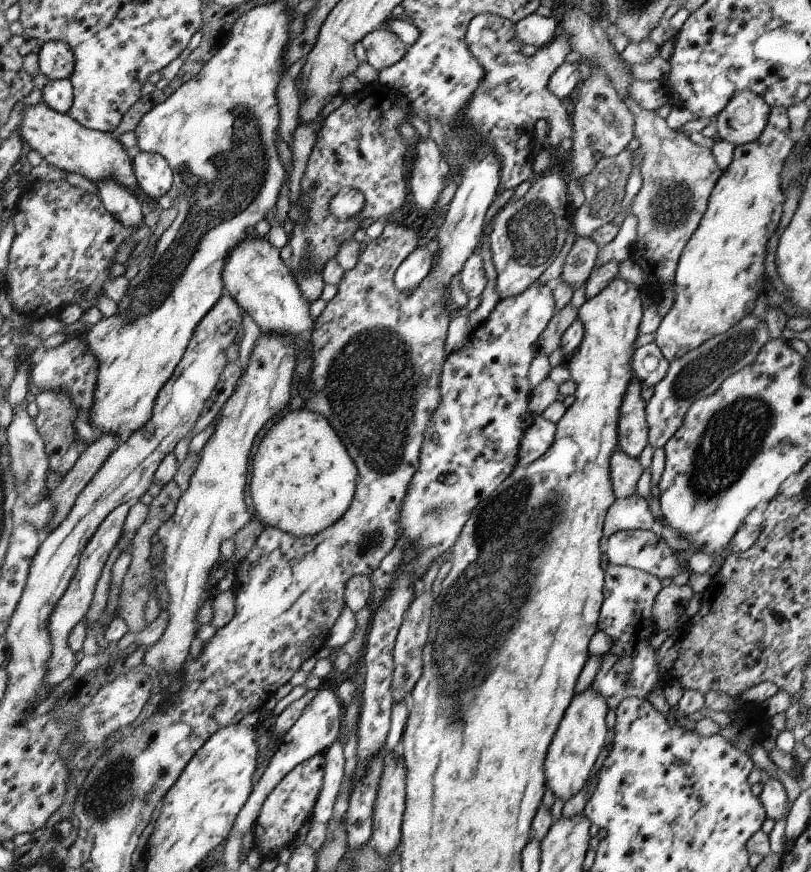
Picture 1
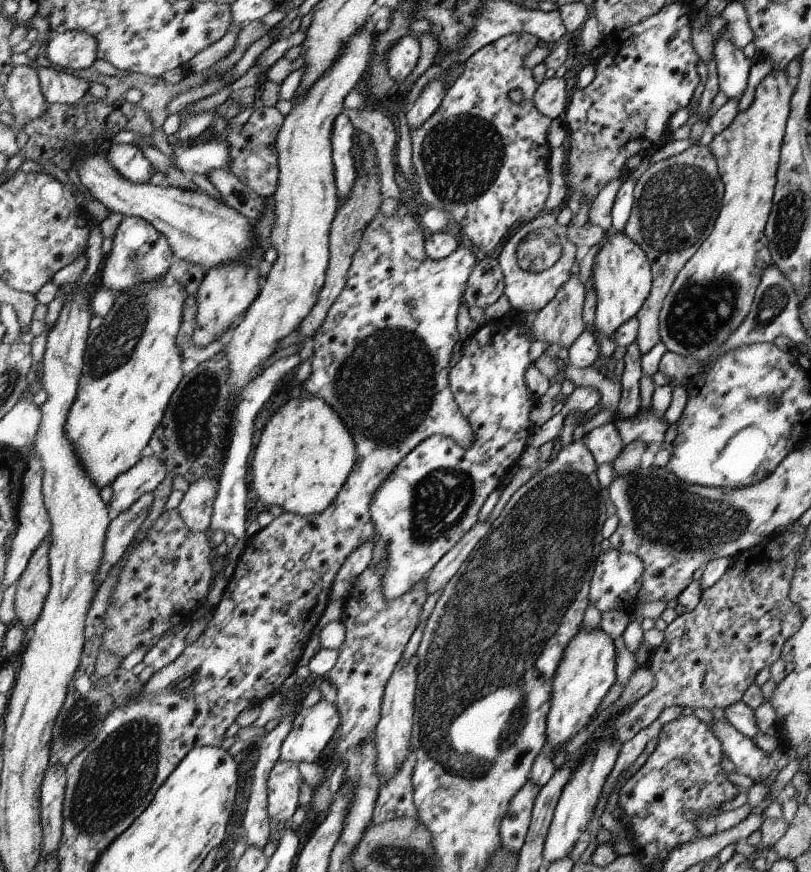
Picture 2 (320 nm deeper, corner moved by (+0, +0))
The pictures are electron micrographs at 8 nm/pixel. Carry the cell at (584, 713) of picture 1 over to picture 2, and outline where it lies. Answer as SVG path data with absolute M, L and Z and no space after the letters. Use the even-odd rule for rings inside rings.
M584 623L568 642L552 679L552 700L546 732L550 748L564 748L568 741L588 726L588 720L600 706L608 688L616 682L616 651L612 638L603 627L586 630Z

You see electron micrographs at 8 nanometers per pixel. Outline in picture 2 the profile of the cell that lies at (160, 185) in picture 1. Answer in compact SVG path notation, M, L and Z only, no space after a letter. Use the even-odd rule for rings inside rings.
M110 143L106 158L130 182L148 183L152 178L153 163L135 143Z

